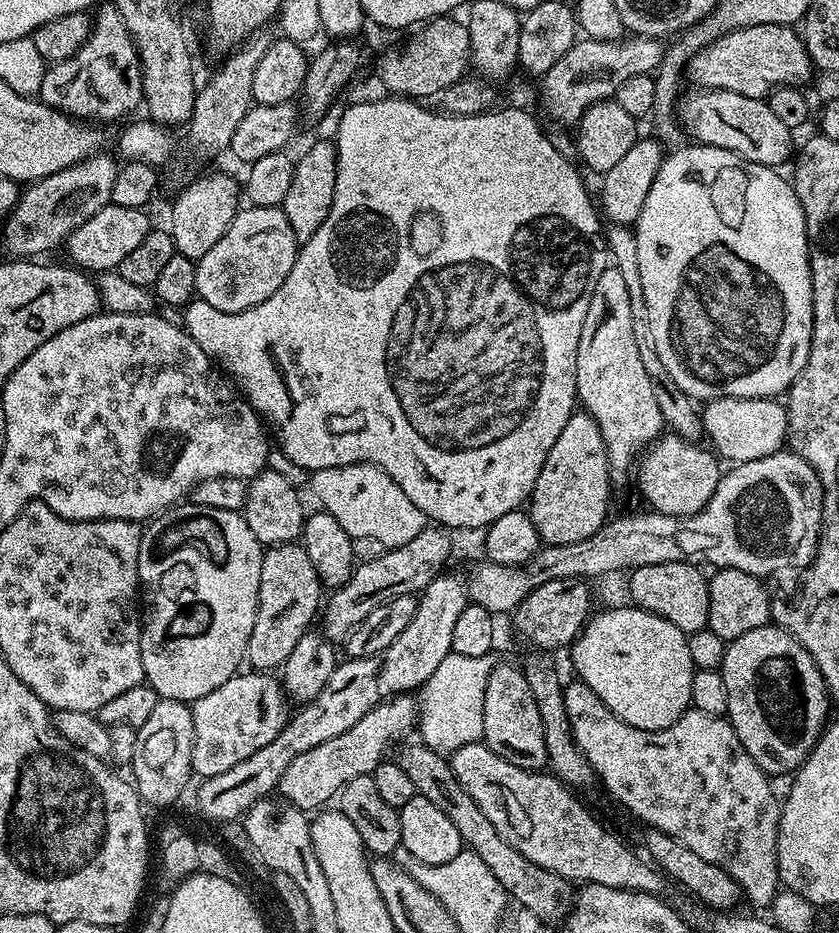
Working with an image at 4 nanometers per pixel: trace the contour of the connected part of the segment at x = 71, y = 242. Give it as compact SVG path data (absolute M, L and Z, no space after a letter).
M108 204L102 210L98 210L94 218L86 218L86 222L78 226L78 230L68 235L66 249L68 248L69 258L67 259L75 267L92 274L103 274L119 269L122 258L128 257L145 240L146 234L153 231L154 224L148 214L142 208Z

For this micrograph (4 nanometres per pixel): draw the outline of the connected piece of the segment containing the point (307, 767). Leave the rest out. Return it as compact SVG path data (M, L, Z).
M401 694L391 697L387 702L374 706L346 734L338 734L338 738L330 738L330 742L322 742L322 746L314 746L314 750L306 750L306 754L298 754L290 766L286 766L286 774L282 774L279 795L289 800L294 806L305 810L320 810L328 799L335 797L350 778L371 776L373 770L385 763L388 747L399 745L413 735L418 724L418 700L415 695Z

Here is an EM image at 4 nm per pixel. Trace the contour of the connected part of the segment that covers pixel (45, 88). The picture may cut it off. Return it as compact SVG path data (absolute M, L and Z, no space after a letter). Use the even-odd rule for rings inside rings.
M108 2L100 8L100 13L95 13L94 27L88 40L70 58L55 61L45 71L42 78L42 86L38 89L39 99L64 112L68 116L74 116L85 122L100 122L96 120L120 120L123 121L127 112L132 112L136 107L141 107L144 91L142 90L142 74L144 69L140 66L140 55L136 53L136 44L132 41L132 35L126 30L122 22L122 14L118 14L115 3Z

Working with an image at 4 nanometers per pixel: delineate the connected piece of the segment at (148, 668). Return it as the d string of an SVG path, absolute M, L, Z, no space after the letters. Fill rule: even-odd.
M181 502L147 521L138 550L139 587L142 589L143 603L144 600L148 603L148 613L145 611L142 616L140 645L142 646L142 666L144 667L146 683L149 688L155 690L159 699L195 702L198 698L218 690L218 686L222 686L222 682L226 682L231 676L237 675L241 671L240 663L242 665L245 663L248 655L248 643L250 642L250 630L254 630L254 622L256 621L264 553L265 549L258 542L258 538L254 538L254 530L250 530L250 526L246 526L240 512L214 510L214 506L198 506L191 502Z

